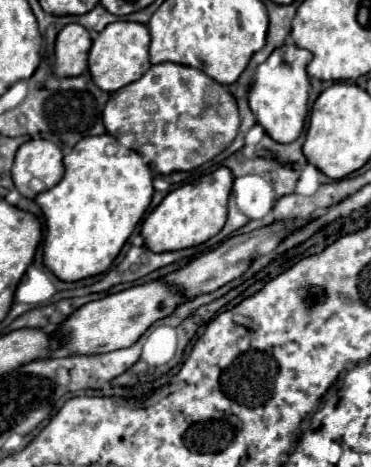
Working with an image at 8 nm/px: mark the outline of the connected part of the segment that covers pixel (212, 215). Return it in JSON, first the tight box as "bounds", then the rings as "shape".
{"bounds":[141,166,233,252],"shape":[[[221,166],[215,172],[199,178],[197,182],[179,186],[177,190],[169,192],[141,224],[141,236],[145,240],[145,246],[153,252],[169,252],[191,248],[213,238],[227,220],[227,200],[231,186],[233,174],[229,168]]]}

